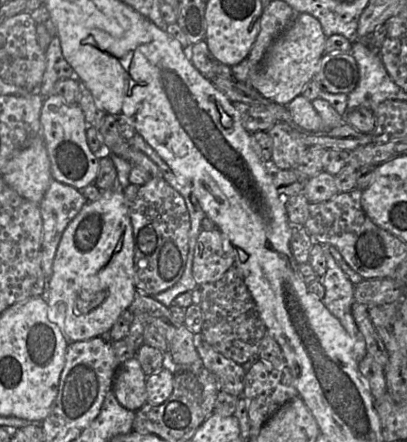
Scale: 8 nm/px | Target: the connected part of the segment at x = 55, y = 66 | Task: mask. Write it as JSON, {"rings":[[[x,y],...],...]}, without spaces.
{"rings":[[[58,35],[51,38],[50,44],[45,51],[46,70],[38,93],[44,98],[53,94],[55,84],[65,78],[75,78],[75,72],[63,56],[61,43]]]}

